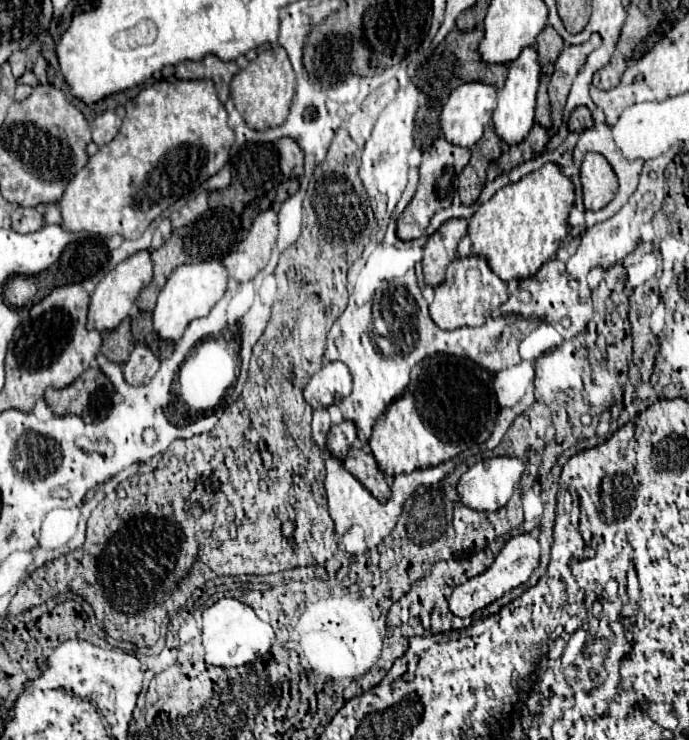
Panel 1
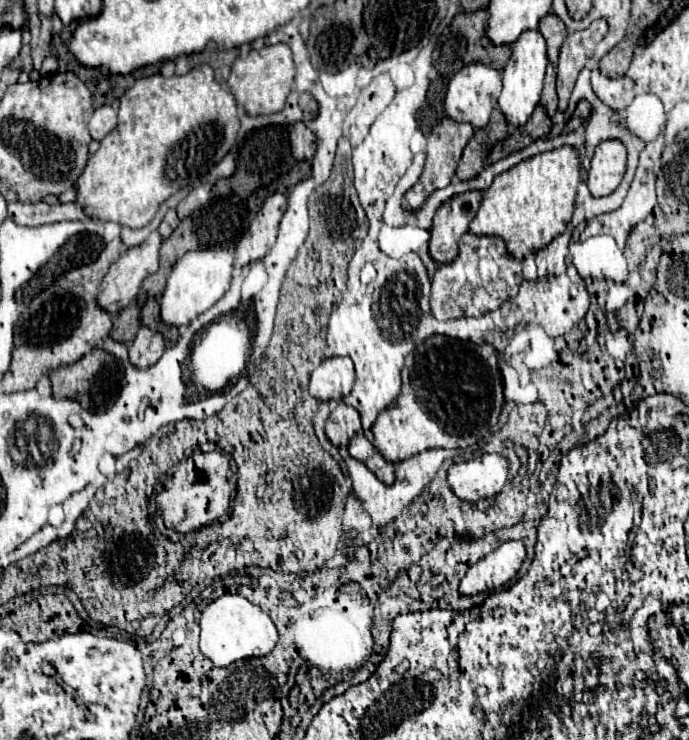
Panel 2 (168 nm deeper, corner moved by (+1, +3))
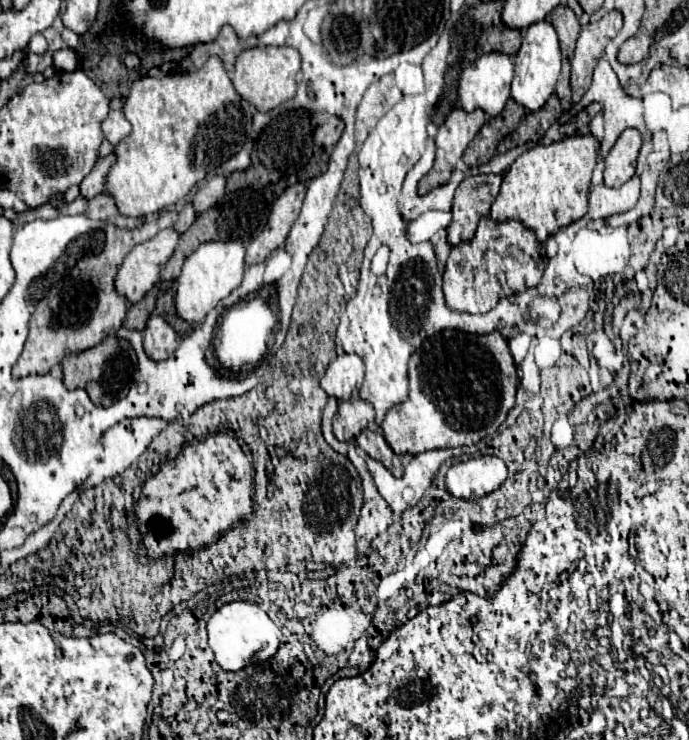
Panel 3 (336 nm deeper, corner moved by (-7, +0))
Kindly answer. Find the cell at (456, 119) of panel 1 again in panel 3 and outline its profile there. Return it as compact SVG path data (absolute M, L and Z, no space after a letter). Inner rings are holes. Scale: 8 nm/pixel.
M486 53L482 57L478 57L474 63L470 63L462 75L460 75L460 85L458 85L458 95L460 95L460 105L466 111L474 111L474 109L482 109L486 111L490 117L496 117L508 97L510 97L510 81L514 77L514 63L510 55L504 53Z

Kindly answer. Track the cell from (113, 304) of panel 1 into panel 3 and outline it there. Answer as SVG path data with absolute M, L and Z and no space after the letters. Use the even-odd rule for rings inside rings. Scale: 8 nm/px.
M170 229L160 231L152 239L136 245L124 259L118 275L116 289L130 303L140 301L160 279L160 269L166 265L178 245L180 233Z

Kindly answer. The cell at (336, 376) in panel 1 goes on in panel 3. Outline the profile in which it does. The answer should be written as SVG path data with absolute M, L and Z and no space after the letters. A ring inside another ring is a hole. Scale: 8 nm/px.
M338 355L320 379L322 389L336 399L352 399L364 381L364 363L358 355Z

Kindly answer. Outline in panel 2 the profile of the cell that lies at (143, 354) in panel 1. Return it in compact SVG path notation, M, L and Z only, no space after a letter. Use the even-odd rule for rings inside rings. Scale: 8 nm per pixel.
M142 326L138 330L136 338L128 346L130 362L136 368L150 368L150 366L154 366L160 360L162 354L164 354L164 338L158 332L152 332L146 326Z

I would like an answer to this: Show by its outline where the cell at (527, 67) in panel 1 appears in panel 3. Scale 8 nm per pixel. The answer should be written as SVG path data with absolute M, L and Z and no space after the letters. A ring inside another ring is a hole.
M546 19L532 23L524 33L520 51L514 57L516 71L514 71L514 79L512 79L512 97L526 109L538 111L546 103L546 99L554 93L558 75L560 75L560 59L562 59L562 55L560 55L560 47L558 47L558 35L556 35L556 29L552 27L552 23Z

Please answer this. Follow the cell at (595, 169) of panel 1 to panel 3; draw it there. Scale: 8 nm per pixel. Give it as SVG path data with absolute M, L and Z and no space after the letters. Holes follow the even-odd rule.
M626 129L608 157L604 159L604 183L608 187L620 187L636 171L636 159L642 147L642 135L638 129Z

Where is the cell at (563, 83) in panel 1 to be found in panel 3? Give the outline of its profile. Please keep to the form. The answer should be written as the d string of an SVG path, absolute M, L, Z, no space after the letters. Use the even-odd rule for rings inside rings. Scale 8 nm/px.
M610 11L600 21L582 27L572 57L572 99L578 103L592 83L592 71L604 55L606 45L622 27L622 13Z

